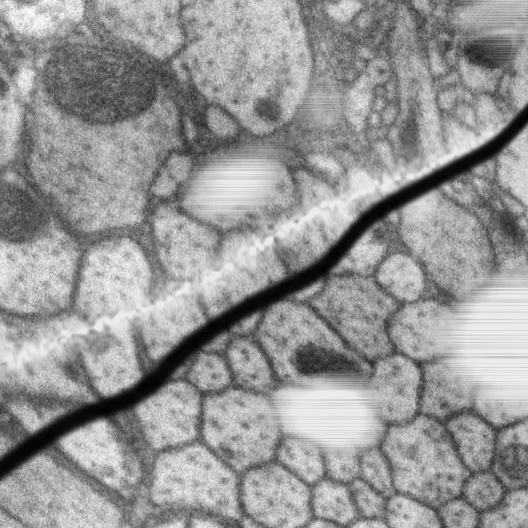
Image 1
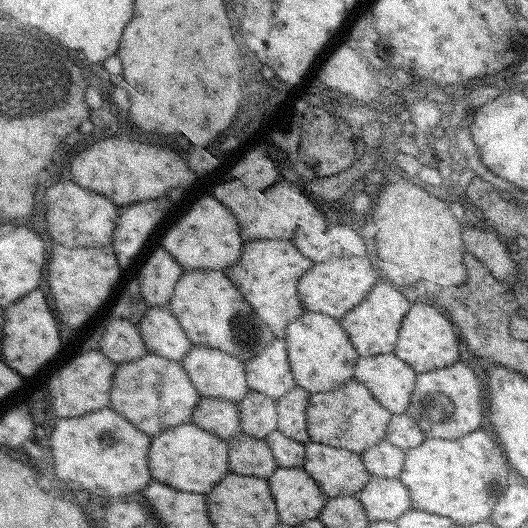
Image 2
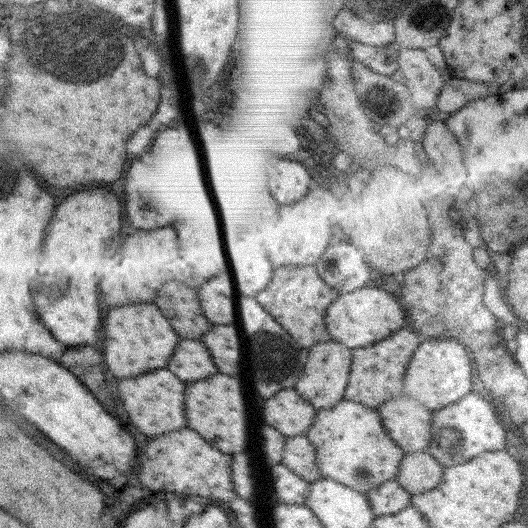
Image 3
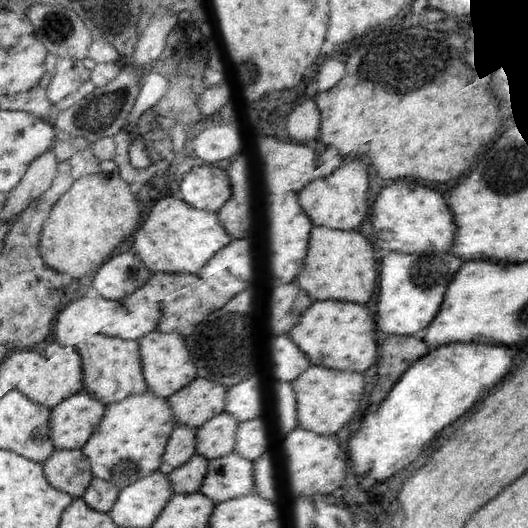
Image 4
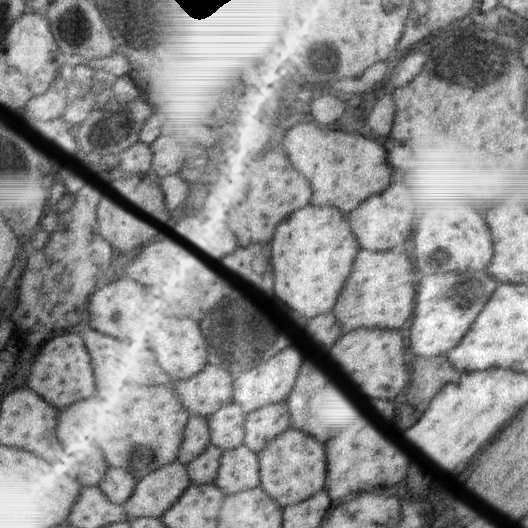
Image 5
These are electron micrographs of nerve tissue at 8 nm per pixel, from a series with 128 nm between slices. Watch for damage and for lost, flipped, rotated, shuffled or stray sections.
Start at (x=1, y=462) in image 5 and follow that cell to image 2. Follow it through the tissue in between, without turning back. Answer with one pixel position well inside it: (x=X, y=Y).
(x=458, y=480)

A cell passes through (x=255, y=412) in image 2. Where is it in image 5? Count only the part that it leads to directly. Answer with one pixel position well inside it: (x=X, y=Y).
(x=226, y=428)

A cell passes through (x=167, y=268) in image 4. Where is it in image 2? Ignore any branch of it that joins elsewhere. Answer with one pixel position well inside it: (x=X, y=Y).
(x=264, y=208)

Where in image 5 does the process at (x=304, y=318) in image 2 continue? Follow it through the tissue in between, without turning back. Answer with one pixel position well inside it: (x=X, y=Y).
(x=184, y=353)

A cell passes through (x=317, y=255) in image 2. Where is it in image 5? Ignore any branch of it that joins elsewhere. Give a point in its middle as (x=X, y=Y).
(x=163, y=261)

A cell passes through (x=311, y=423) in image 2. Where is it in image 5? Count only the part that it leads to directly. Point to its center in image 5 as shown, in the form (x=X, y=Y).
(x=146, y=430)

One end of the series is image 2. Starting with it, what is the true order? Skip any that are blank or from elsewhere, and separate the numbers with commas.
2, 1, 3, 4, 5

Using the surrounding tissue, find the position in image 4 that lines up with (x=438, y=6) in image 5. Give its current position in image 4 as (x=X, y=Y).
(x=361, y=12)

